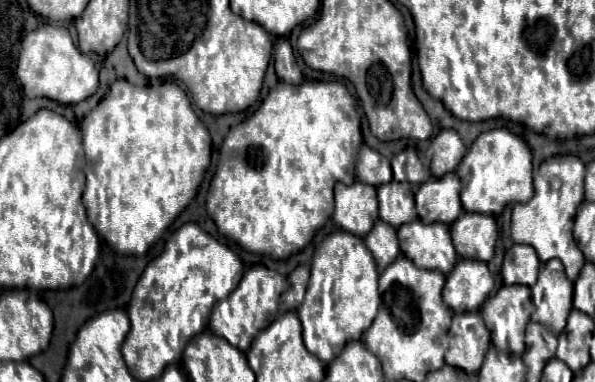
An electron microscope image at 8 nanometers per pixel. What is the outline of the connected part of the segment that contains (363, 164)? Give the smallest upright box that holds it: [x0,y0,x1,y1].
[357,144,393,186]

